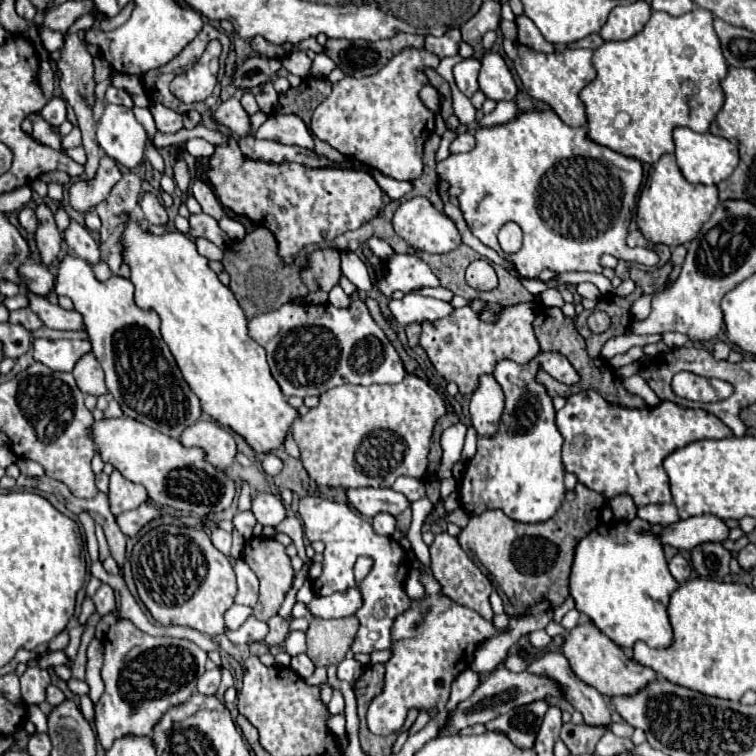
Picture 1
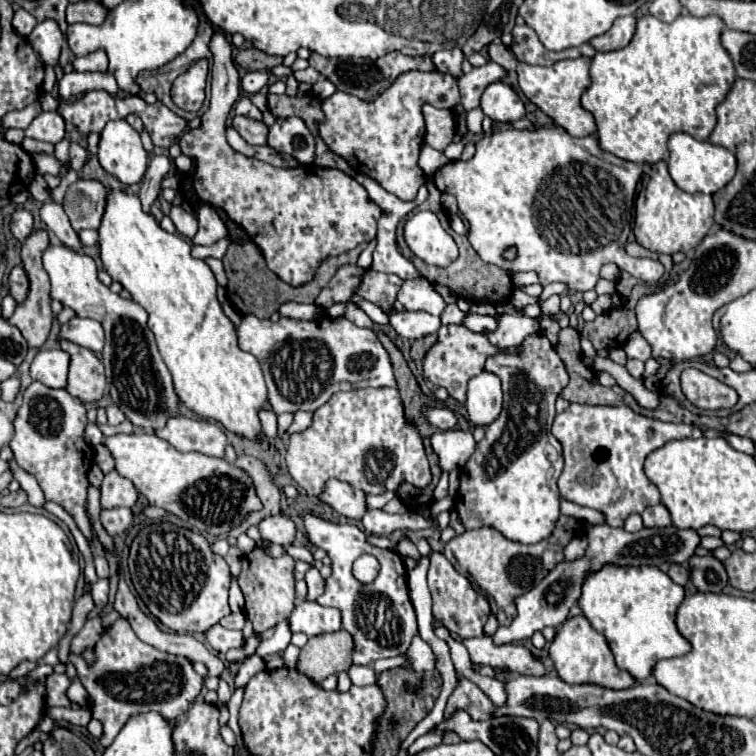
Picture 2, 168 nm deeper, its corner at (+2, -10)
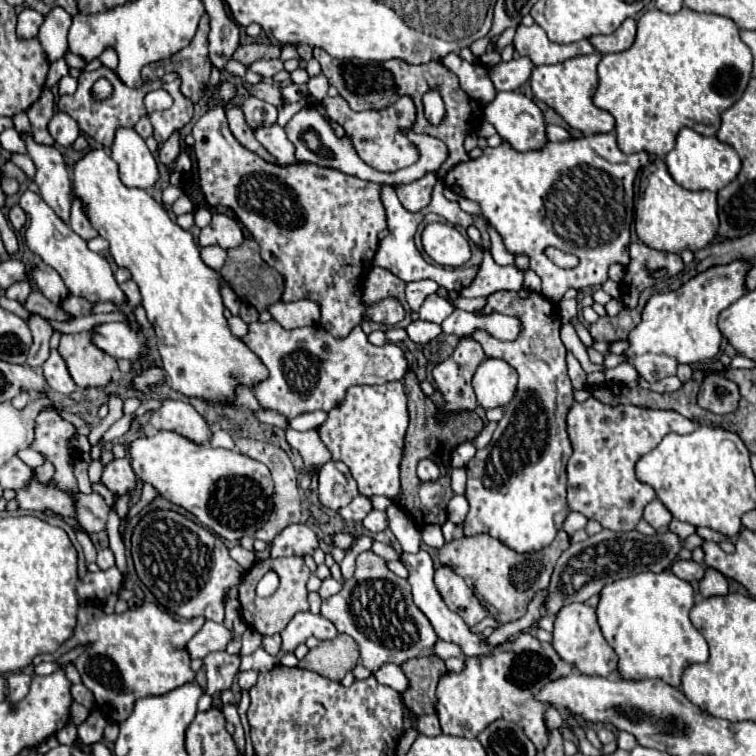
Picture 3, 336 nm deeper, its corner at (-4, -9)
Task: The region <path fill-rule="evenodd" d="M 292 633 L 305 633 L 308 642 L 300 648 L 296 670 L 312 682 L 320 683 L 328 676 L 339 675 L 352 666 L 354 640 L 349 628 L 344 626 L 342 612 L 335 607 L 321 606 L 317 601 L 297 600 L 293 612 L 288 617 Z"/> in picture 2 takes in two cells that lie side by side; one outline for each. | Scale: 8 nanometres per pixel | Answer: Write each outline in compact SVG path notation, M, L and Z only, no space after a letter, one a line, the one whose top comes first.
M297 600L288 621L292 633L305 633L307 637L337 632L344 626L339 609L321 606L317 601Z
M345 626L337 632L308 637L308 642L300 648L296 670L312 682L320 683L328 676L349 670L353 649L353 637Z

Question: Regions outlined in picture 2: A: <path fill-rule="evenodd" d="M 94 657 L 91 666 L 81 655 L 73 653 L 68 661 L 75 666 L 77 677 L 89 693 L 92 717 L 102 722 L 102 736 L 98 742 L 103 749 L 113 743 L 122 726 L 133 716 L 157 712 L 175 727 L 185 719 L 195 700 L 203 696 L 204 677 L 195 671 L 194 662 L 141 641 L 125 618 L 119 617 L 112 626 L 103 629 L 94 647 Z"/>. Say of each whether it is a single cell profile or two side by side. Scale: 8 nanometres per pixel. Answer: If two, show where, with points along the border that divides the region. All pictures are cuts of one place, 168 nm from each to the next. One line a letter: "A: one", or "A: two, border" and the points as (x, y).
A: one

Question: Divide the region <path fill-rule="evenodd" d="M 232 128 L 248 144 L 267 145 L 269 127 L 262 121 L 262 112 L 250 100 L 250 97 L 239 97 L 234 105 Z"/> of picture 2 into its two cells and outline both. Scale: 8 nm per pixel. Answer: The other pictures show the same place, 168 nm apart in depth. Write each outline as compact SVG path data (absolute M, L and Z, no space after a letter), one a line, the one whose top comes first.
M239 97L234 105L233 112L235 115L247 116L252 120L262 121L262 112L250 100L250 97Z
M247 116L233 117L232 128L236 130L248 144L267 145L269 127L263 121L252 120Z

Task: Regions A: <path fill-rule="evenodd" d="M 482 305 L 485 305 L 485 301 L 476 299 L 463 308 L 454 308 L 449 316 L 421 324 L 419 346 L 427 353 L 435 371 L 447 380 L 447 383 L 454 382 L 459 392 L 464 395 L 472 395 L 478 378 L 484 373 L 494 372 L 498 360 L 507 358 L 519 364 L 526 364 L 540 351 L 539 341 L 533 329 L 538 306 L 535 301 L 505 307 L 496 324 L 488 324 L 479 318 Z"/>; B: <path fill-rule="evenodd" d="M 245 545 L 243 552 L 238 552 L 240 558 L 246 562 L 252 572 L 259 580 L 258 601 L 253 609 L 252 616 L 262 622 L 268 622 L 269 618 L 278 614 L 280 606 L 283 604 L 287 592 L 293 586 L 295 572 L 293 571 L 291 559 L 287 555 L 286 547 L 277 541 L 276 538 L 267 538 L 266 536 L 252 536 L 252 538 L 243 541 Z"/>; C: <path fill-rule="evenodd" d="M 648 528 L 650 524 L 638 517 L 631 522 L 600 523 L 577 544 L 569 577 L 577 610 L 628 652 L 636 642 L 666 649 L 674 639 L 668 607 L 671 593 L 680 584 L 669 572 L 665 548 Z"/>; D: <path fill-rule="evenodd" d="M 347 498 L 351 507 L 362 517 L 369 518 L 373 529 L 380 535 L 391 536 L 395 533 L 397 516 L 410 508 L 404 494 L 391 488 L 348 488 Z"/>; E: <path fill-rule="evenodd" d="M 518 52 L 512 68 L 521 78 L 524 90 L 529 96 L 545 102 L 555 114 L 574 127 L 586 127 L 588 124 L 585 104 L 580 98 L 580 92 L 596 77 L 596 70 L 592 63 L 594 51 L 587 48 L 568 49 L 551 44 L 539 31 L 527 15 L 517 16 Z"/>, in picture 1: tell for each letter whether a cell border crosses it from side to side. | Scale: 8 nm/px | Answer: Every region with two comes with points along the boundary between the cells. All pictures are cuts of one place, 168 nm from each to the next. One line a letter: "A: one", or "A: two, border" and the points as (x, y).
A: one
B: one
C: one
D: two, border (396, 517), (390, 512), (378, 511), (369, 518)
E: two, border (518, 45), (526, 45), (543, 53), (549, 53), (558, 48)

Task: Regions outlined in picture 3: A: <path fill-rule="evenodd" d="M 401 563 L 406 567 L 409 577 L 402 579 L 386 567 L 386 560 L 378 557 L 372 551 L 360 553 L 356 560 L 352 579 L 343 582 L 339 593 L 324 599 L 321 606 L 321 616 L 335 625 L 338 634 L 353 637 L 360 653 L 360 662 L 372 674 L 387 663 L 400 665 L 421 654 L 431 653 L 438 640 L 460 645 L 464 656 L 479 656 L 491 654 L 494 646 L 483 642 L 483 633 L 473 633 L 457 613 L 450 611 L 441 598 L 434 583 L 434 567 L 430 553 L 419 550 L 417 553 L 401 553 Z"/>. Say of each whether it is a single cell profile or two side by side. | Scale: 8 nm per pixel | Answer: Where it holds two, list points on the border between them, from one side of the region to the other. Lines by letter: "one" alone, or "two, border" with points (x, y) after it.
A: two, border (407, 579), (414, 604), (424, 614), (438, 639)

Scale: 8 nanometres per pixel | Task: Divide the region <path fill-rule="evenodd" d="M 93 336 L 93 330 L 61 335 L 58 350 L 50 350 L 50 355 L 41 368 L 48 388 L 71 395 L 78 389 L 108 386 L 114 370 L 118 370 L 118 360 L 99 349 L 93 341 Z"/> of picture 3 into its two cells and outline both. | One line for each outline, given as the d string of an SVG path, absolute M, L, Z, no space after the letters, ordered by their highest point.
M93 330L61 335L58 352L79 389L104 387L112 381L118 360L99 349L93 341Z
M50 350L50 355L43 363L41 370L48 383L48 388L53 391L71 395L79 389L75 386L71 375L69 375L67 365L65 365L65 361L63 361L63 357L61 357L58 350Z

